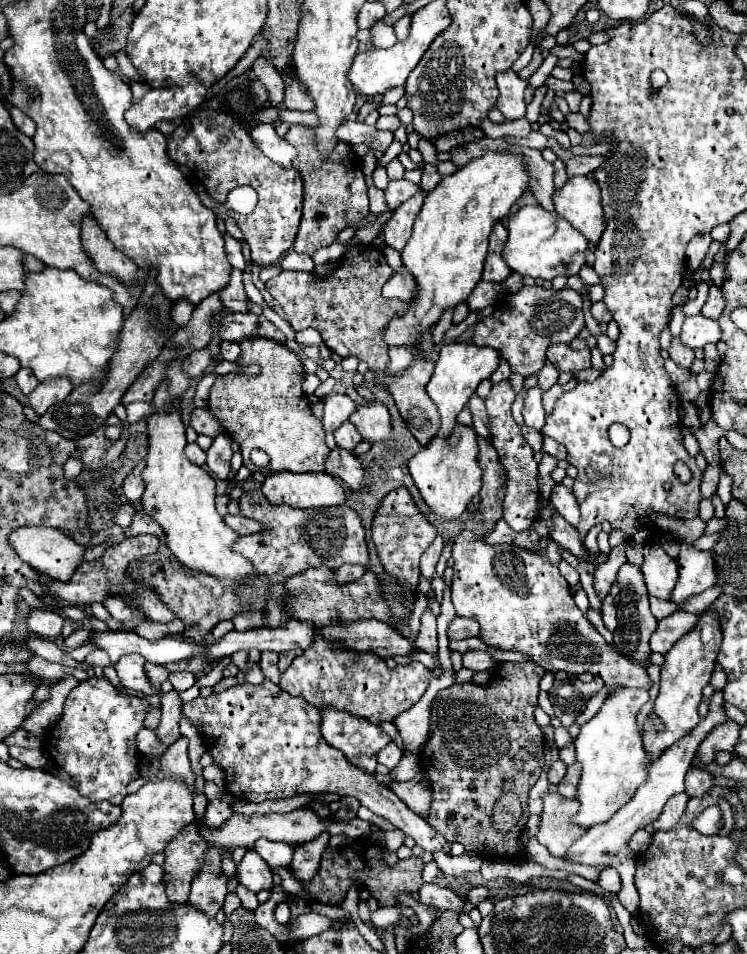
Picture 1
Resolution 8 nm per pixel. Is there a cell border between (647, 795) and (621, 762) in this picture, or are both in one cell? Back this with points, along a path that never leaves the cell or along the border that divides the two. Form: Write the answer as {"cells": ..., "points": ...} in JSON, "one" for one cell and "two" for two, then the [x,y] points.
{"cells":"two","points":[[622,808],[622,806],[625,806],[634,797],[634,794],[637,793],[638,788],[641,785],[645,785],[645,783],[649,780],[650,762]]}

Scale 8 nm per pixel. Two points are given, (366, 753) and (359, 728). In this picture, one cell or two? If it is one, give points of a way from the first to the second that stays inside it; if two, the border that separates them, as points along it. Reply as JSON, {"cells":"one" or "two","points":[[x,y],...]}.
{"cells":"one","points":[[369,739]]}

